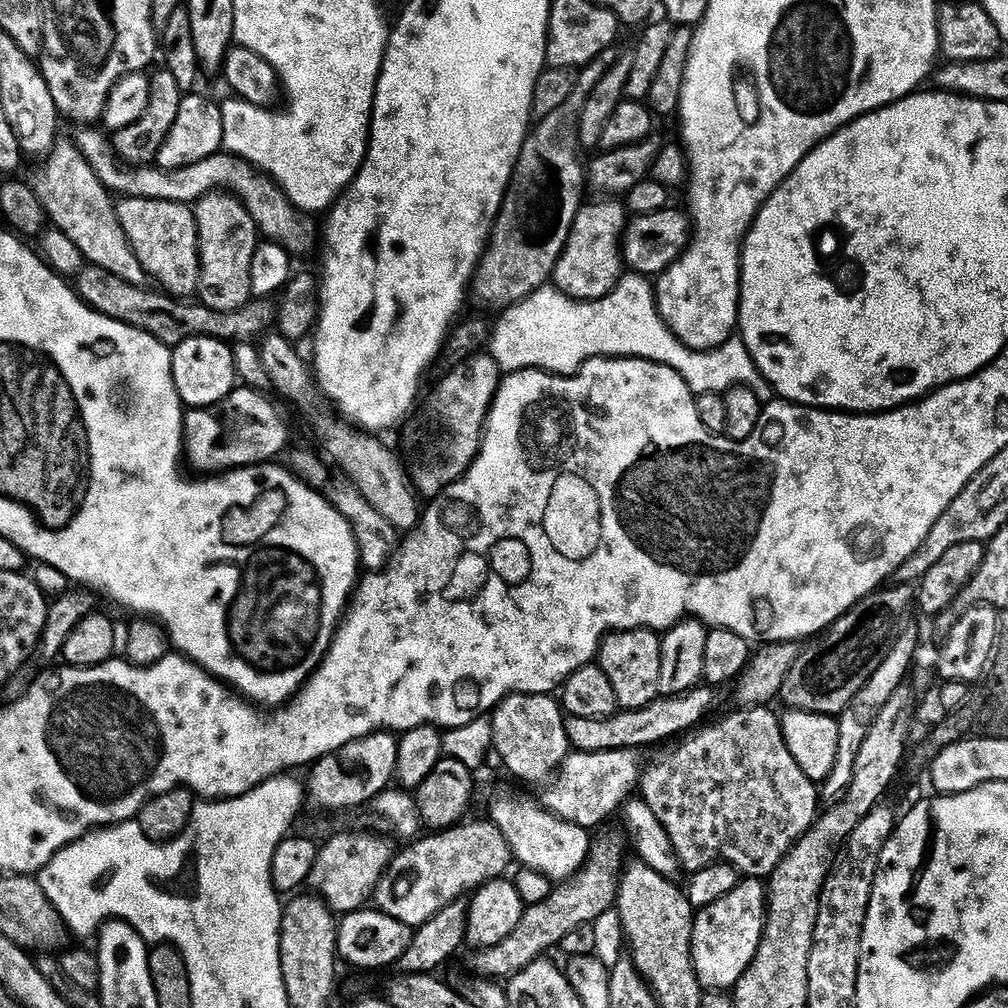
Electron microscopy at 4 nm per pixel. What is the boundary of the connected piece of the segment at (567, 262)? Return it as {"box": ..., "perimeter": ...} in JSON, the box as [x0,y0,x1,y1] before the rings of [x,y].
{"box":[552,198,630,300],"perimeter":[[[596,198],[600,200],[596,200],[593,204],[585,203],[581,208],[578,210],[578,214],[574,218],[574,226],[570,230],[570,238],[566,242],[566,246],[562,250],[562,254],[558,258],[558,262],[556,263],[556,268],[552,271],[552,280],[554,281],[554,287],[559,292],[564,292],[570,298],[574,298],[575,300],[587,297],[591,294],[593,297],[597,296],[605,296],[606,294],[613,292],[616,289],[616,285],[620,283],[622,277],[625,275],[626,272],[626,260],[625,257],[622,255],[622,241],[625,239],[626,236],[626,225],[630,219],[629,213],[624,213],[624,204],[622,201],[623,199],[620,198]]]}

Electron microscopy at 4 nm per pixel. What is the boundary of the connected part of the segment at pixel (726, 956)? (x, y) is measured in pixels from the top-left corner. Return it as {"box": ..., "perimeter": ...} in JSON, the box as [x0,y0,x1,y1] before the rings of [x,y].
{"box":[692,879,768,990],"perimeter":[[[741,879],[736,888],[725,896],[717,896],[713,904],[708,904],[695,913],[692,926],[692,965],[701,985],[708,990],[732,990],[758,954],[762,942],[764,924],[768,914],[768,889],[765,881]]]}

